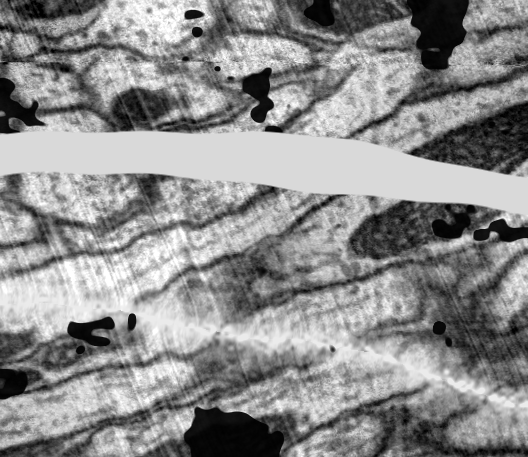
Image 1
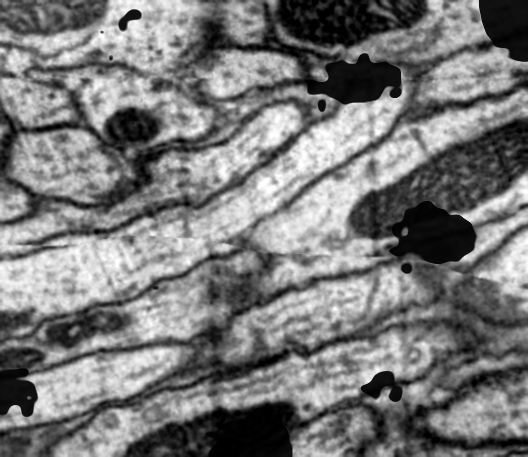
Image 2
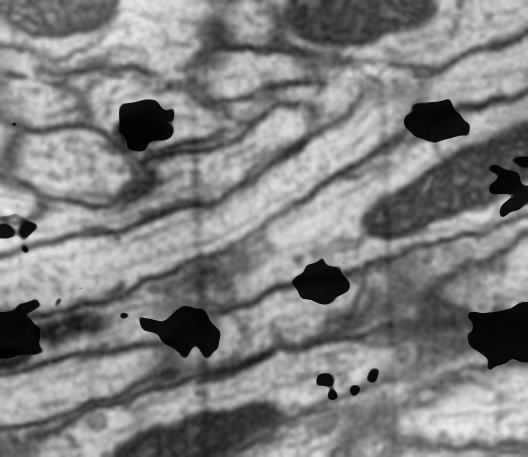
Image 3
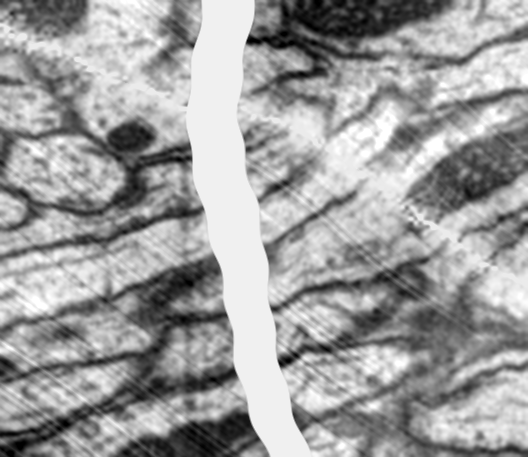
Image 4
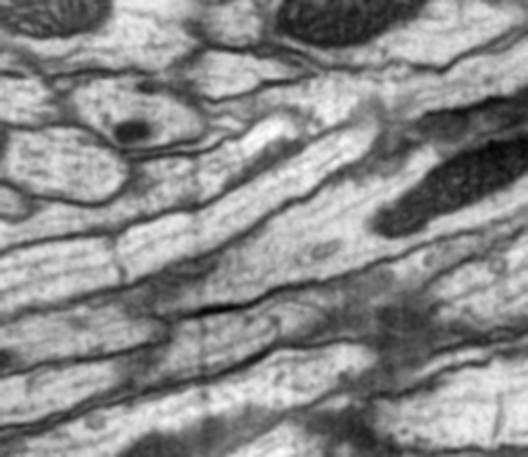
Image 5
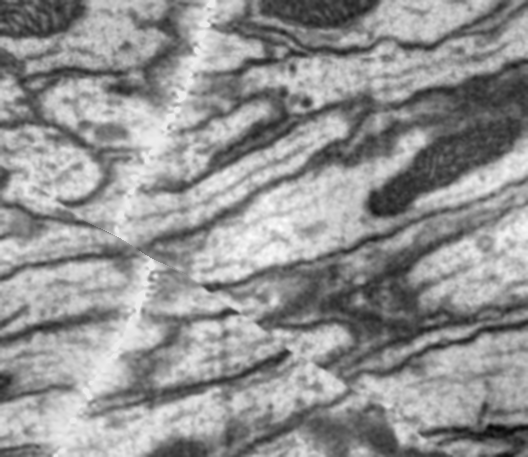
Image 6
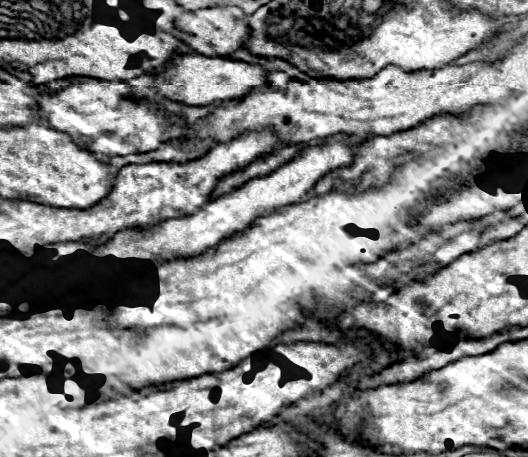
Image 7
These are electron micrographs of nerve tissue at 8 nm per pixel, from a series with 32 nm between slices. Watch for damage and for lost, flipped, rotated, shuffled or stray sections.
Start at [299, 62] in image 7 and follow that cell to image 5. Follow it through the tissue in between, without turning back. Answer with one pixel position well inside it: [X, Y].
[343, 19]

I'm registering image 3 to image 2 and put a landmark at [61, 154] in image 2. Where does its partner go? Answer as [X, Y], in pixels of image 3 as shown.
[74, 155]

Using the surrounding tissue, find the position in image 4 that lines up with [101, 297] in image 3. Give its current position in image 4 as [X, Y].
[88, 305]

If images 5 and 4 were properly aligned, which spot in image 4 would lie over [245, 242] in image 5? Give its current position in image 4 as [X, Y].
[280, 244]

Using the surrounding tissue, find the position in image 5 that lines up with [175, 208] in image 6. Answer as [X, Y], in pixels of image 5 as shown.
[188, 229]

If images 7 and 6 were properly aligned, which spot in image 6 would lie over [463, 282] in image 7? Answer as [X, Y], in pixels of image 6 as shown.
[442, 267]

